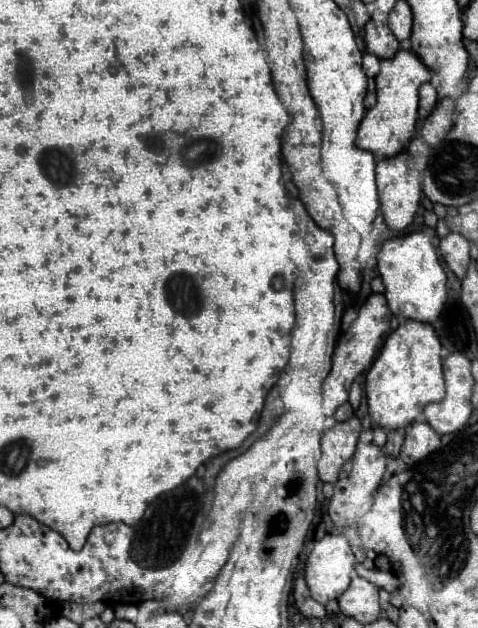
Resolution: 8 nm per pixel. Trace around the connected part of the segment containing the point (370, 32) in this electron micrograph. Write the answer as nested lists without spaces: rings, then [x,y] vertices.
[[[370,20],[364,26],[364,36],[366,36],[368,50],[372,54],[376,54],[378,58],[392,58],[400,48],[400,42],[392,34],[392,30],[390,28],[380,28],[374,20]]]

